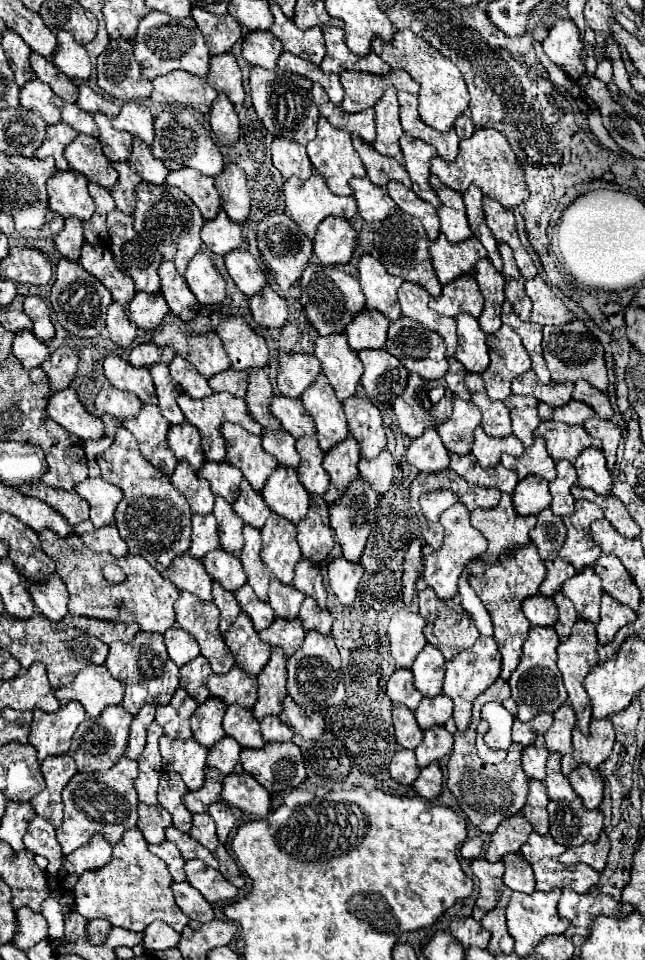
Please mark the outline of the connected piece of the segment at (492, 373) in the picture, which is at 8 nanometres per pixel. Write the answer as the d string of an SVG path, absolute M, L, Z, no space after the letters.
M506 324L500 332L486 338L490 350L490 366L482 372L488 398L506 400L512 390L510 384L516 376L530 370L530 356L522 346L522 340Z

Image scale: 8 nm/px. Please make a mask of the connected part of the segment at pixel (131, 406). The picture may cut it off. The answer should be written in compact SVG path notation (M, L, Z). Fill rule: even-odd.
M104 386L100 390L100 394L96 396L96 408L118 420L136 416L140 406L142 406L142 402L136 396L132 396L130 392L120 392L112 386Z

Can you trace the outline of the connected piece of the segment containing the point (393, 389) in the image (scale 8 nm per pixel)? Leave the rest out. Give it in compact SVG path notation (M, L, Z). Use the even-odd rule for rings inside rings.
M364 350L358 354L364 364L362 388L374 402L392 404L406 388L408 370L386 350Z

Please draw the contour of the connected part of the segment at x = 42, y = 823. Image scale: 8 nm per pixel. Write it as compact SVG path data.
M34 816L30 822L28 822L28 832L24 836L24 844L28 850L32 850L34 854L40 854L40 856L46 856L48 858L48 874L56 874L58 868L60 868L60 860L62 860L62 850L60 850L60 844L54 836L54 828L40 816Z

